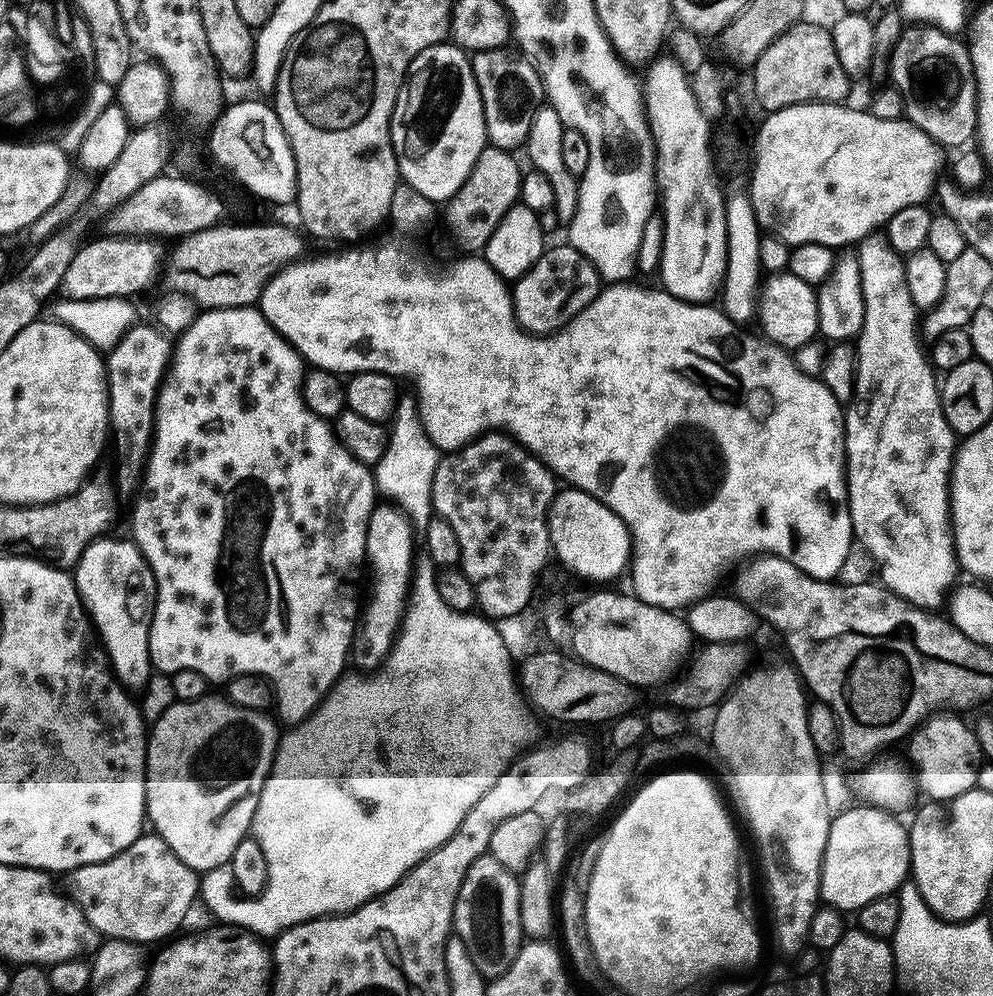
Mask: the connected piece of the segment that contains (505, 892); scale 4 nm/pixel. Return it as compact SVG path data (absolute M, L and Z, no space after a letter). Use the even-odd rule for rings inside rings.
M485 854L466 870L466 878L458 890L456 905L452 911L452 927L455 935L466 946L474 966L478 966L480 973L486 978L495 978L506 974L519 954L522 947L522 933L520 931L520 882L519 879L502 862L495 860L491 854Z

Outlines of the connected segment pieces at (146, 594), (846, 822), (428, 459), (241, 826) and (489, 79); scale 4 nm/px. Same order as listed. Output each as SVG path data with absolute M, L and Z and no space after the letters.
M112 539L95 540L81 554L74 569L74 579L116 679L125 689L140 690L153 671L152 659L148 656L148 625L156 595L156 579L152 577L144 555L131 539Z
M871 806L848 808L833 819L828 831L828 841L824 851L824 868L820 871L820 900L825 905L839 908L845 914L852 914L866 902L879 896L893 895L900 885L909 879L912 867L912 851L908 841L908 828L900 825L893 813Z
M401 399L390 424L390 435L384 445L382 458L374 465L374 479L377 493L399 508L408 523L420 534L424 533L434 515L432 483L437 463L438 449L424 433L415 399Z
M209 694L202 697L201 700L182 700L174 702L166 710L166 714L162 714L162 718L158 718L150 728L150 735L146 740L146 767L144 769L144 803L146 805L146 816L154 827L155 835L162 837L170 846L170 850L174 850L174 854L178 854L178 858L182 858L182 862L186 862L186 866L190 866L198 874L204 874L211 868L220 868L231 861L234 850L238 846L238 842L242 842L249 835L252 819L256 813L258 806L258 798L262 794L262 786L268 777L268 771L272 769L272 759L276 756L276 745L278 743L278 724L275 719L272 720L267 715L267 711L259 708L247 708L235 704L234 701L225 698L223 695L215 696Z
M491 48L471 57L472 73L478 82L478 90L484 107L484 134L493 148L516 150L530 134L536 112L546 100L544 79L531 59L508 52L504 48Z

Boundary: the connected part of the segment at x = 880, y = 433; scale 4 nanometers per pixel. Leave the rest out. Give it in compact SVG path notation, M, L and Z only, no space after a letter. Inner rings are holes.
M887 235L881 240L865 236L859 241L858 255L864 299L864 324L855 341L858 376L863 383L865 380L870 387L876 389L860 416L853 420L851 417L844 429L848 509L852 531L855 539L860 539L869 548L867 551L880 559L880 566L884 570L883 587L908 603L915 604L917 608L934 610L939 602L941 605L946 589L958 578L956 546L952 543L950 527L950 475L958 437L946 422L940 405L937 373L925 349L924 352L920 349L918 316L916 320L918 309L906 286L905 257L894 250Z

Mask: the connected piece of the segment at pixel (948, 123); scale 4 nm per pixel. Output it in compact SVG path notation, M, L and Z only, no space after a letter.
M931 26L909 31L906 44L907 40L908 53L900 64L898 81L907 93L907 119L926 130L945 149L963 149L967 145L964 143L977 135L977 92L969 49L960 45L955 35Z

